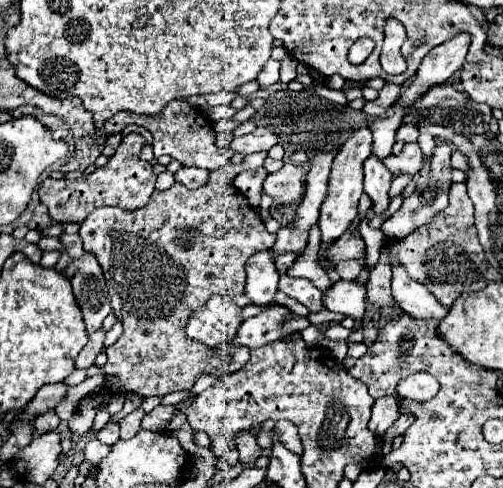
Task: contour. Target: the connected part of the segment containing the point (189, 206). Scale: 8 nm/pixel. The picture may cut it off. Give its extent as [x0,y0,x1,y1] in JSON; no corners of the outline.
[80,151,276,397]

